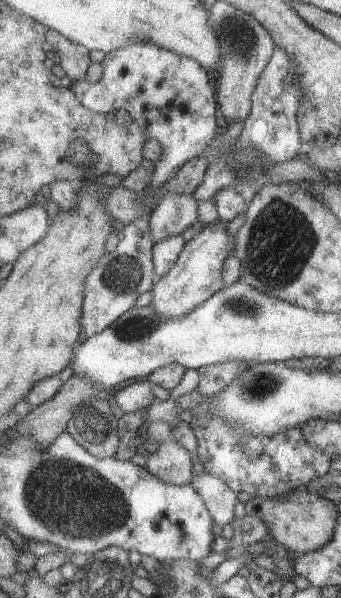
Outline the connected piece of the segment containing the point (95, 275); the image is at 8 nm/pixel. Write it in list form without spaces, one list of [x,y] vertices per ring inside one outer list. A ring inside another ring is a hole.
[[[143,214],[137,220],[129,222],[124,226],[120,226],[120,241],[117,248],[113,252],[105,253],[105,256],[99,260],[97,266],[91,270],[87,278],[87,288],[84,292],[84,308],[83,320],[80,322],[81,327],[81,340],[91,338],[94,334],[99,334],[113,322],[125,314],[130,308],[136,306],[137,298],[141,293],[150,291],[156,281],[155,265],[153,264],[153,238],[149,232],[150,216]]]

